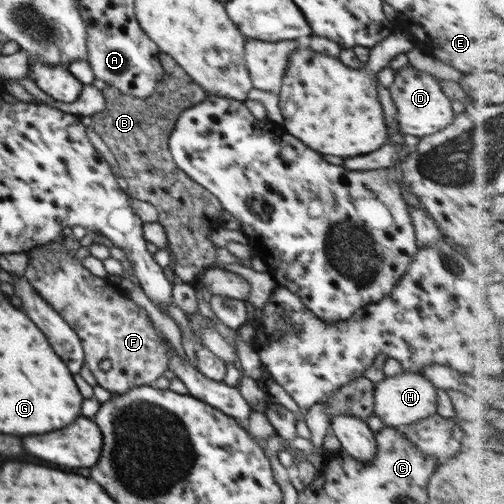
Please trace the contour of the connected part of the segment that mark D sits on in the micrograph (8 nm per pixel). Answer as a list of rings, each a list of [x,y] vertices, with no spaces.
[[[412,65],[396,72],[389,91],[397,108],[398,128],[411,142],[446,128],[455,119],[458,107],[445,95],[441,79],[412,68]]]

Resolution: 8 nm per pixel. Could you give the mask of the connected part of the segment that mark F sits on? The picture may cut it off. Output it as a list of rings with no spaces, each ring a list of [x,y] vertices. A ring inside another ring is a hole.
[[[61,239],[47,243],[44,252],[40,247],[31,249],[24,276],[43,300],[76,331],[83,346],[86,367],[95,376],[98,385],[116,395],[124,394],[136,386],[153,386],[154,381],[162,376],[162,372],[169,369],[168,341],[161,332],[156,331],[147,312],[138,306],[138,302],[128,297],[131,291],[128,286],[114,285],[108,277],[98,277],[90,273],[80,262],[81,259],[68,252],[62,243]],[[101,360],[109,360],[112,367],[108,371],[102,371]]]

